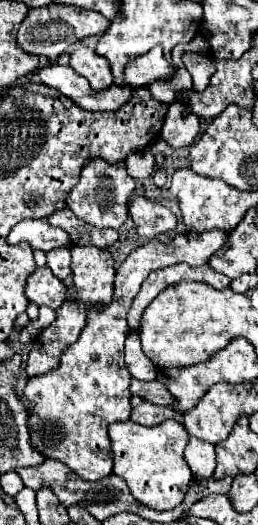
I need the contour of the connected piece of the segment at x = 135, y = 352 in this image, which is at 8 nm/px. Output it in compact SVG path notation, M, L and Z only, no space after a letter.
M134 330L126 336L126 366L128 366L130 374L138 380L156 380L156 376L158 376L158 368L142 352L138 330Z

